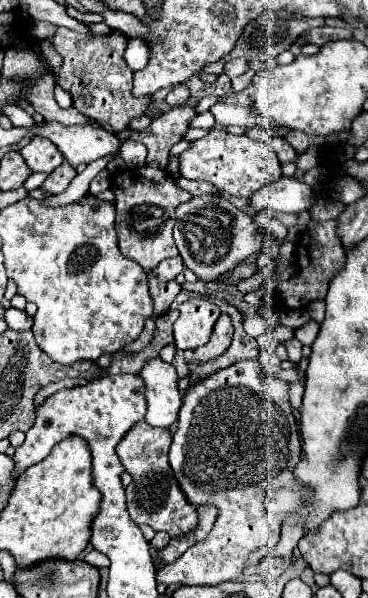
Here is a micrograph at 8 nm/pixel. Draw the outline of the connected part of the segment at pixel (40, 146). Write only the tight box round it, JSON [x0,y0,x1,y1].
[20,138,64,174]

